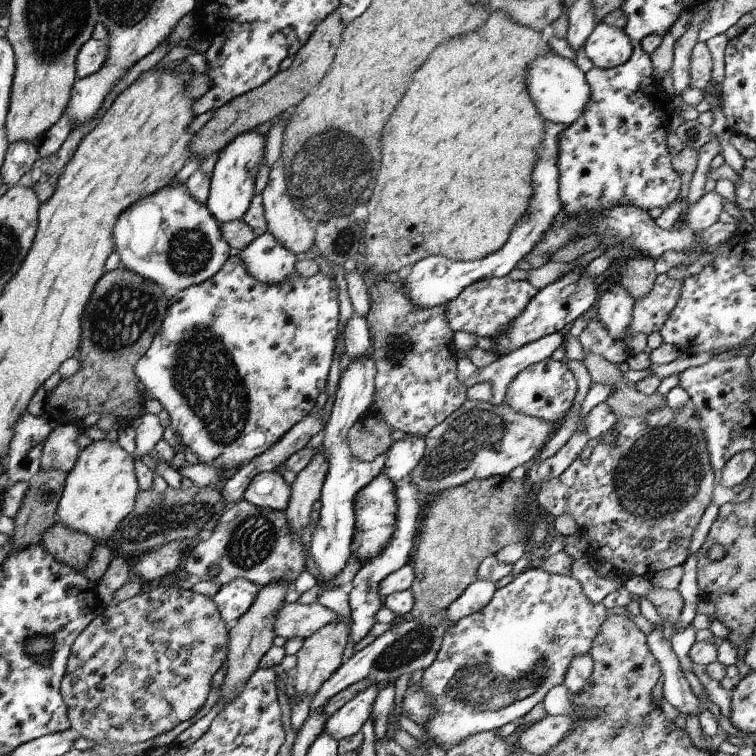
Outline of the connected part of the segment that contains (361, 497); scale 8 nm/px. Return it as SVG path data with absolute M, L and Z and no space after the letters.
M382 470L354 498L355 525L352 535L351 556L362 563L379 557L395 533L398 510L395 482Z

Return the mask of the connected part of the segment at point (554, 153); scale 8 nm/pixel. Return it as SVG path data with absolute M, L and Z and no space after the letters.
M545 121L545 137L540 143L537 152L538 160L532 171L533 193L524 214L513 226L504 246L486 258L477 261L453 261L442 255L430 255L419 260L402 284L405 284L409 301L419 309L431 309L446 305L456 298L464 288L476 281L488 280L494 277L503 277L524 258L534 252L534 248L543 239L547 230L550 230L553 221L559 217L561 202L559 201L559 140L569 126L564 123Z

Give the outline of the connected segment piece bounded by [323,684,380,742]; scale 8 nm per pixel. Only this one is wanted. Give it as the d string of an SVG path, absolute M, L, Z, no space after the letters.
M380 686L368 687L349 700L325 722L323 732L334 740L342 740L354 736L370 720L376 695Z

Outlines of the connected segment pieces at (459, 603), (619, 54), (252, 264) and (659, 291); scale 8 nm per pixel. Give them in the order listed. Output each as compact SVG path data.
M486 579L474 581L449 607L445 617L449 623L457 623L460 619L481 611L494 594L495 583Z
M598 23L586 40L584 54L594 67L611 69L624 64L632 56L633 44L624 29Z
M270 233L256 237L247 247L232 250L245 264L246 272L258 282L279 285L298 275L294 265L298 256L282 247Z
M667 272L657 275L652 290L635 300L626 338L620 342L628 342L635 335L648 336L652 332L659 332L676 306L682 287L682 279L670 278Z

